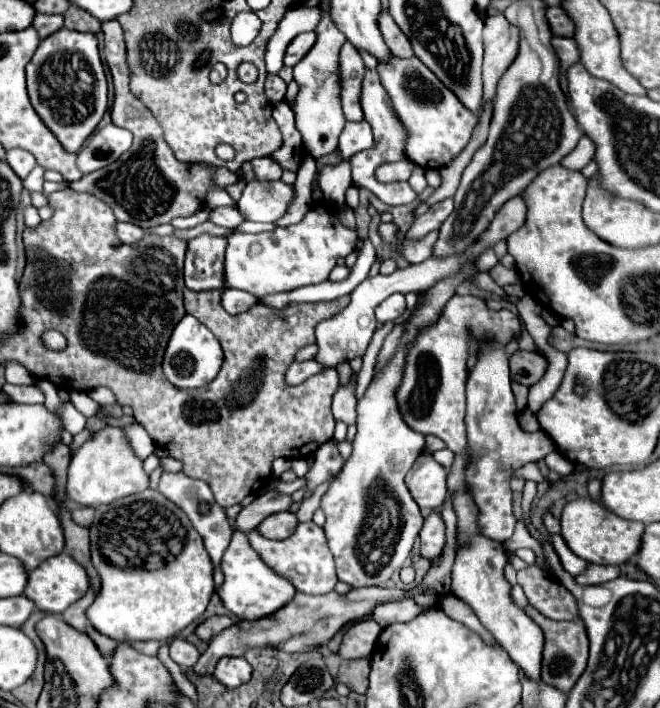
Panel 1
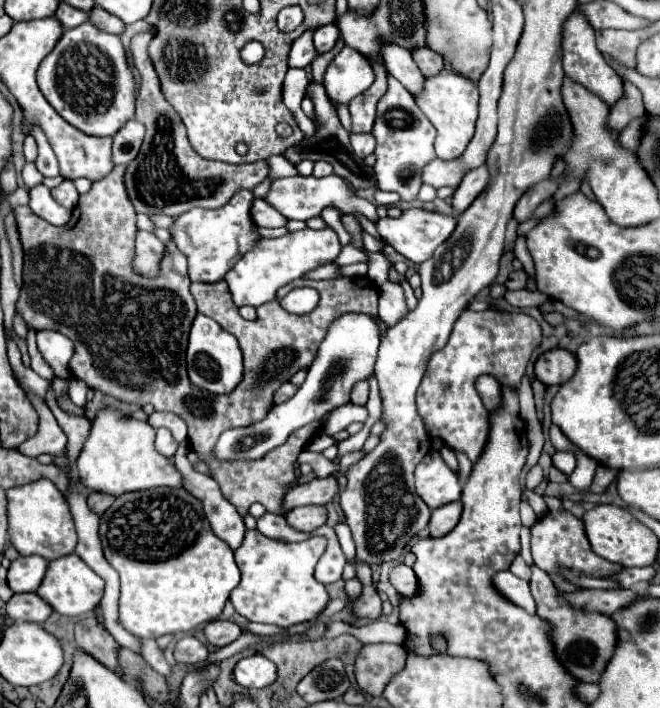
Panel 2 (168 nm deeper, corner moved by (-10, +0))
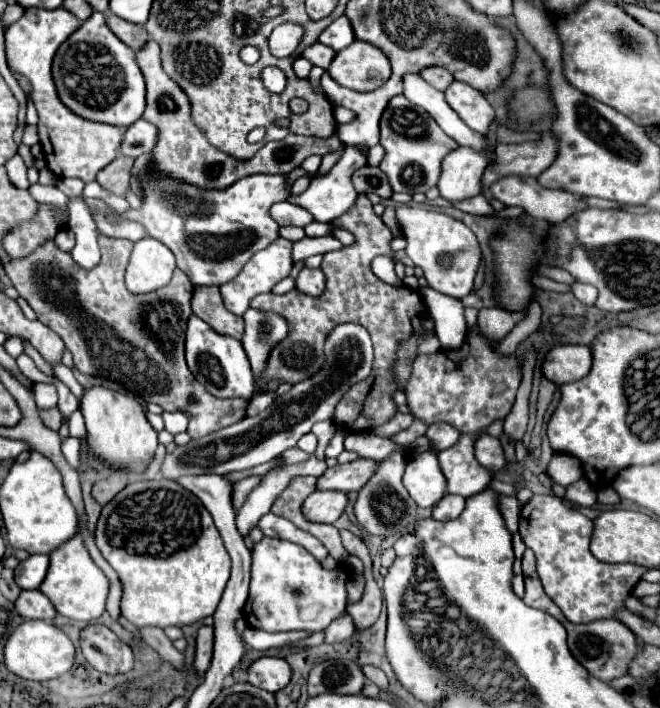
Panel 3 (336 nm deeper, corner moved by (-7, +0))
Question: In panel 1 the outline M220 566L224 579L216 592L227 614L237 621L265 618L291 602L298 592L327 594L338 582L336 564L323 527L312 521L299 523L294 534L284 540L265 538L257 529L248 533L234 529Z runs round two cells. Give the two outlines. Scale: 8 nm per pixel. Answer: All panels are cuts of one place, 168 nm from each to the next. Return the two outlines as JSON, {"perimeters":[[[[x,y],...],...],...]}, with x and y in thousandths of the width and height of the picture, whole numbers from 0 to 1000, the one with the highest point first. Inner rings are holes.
{"perimeters":[[[[473,736],[453,739],[445,754],[430,763],[412,763],[394,756],[392,749],[379,749],[376,763],[394,788],[408,801],[433,816],[458,839],[486,840],[506,832],[512,822],[509,797],[505,781],[500,780],[489,744]]],[[[355,747],[350,766],[338,782],[333,794],[338,809],[338,822],[327,829],[327,836],[335,845],[344,867],[352,869],[359,877],[402,873],[415,867],[426,857],[436,853],[448,843],[452,833],[433,816],[408,801],[386,775],[382,774],[374,753]]]]}

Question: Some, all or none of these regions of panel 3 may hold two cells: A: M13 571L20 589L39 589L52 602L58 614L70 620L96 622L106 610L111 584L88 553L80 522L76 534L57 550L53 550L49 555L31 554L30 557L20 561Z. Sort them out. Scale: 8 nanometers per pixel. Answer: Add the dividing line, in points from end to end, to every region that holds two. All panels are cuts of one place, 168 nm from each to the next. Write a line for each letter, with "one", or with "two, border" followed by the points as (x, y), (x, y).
A: two, border (49, 554), (48, 569), (39, 588)

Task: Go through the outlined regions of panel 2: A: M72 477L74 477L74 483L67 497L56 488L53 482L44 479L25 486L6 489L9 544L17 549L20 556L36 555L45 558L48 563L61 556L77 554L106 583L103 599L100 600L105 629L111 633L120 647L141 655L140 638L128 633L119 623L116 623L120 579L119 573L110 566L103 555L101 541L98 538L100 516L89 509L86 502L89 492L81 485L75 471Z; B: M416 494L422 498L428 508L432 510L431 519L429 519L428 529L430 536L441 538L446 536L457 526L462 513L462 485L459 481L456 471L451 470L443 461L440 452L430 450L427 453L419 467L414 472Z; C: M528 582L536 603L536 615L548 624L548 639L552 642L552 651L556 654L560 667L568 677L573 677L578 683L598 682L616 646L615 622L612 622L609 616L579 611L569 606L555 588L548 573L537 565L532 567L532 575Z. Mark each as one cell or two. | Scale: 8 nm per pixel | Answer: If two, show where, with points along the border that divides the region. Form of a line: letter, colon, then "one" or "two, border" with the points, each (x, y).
A: two, border (66, 497), (65, 499), (77, 536), (74, 552)
B: two, border (459, 501), (451, 501), (432, 511)
C: one

